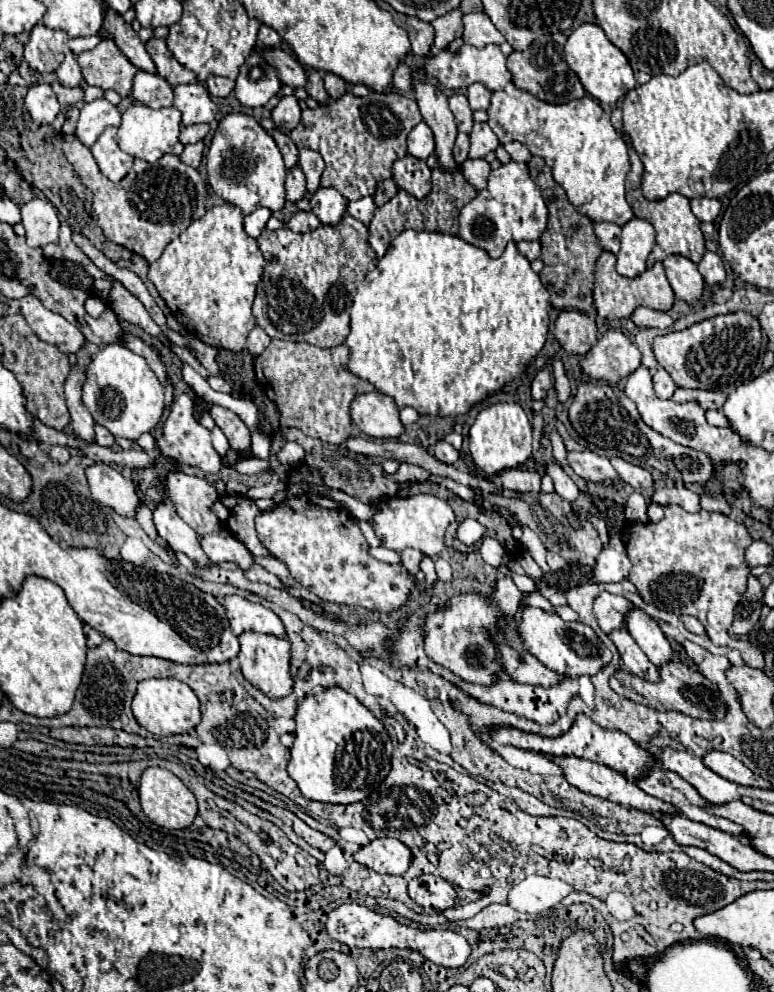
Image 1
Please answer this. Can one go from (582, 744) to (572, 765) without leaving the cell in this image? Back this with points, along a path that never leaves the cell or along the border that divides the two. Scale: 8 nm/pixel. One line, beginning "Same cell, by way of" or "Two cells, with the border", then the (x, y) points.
Two cells, with the border (539, 754), (578, 756), (578, 758), (585, 758), (586, 760), (608, 766), (608, 768), (616, 769), (618, 772), (623, 773), (625, 777), (629, 777)

